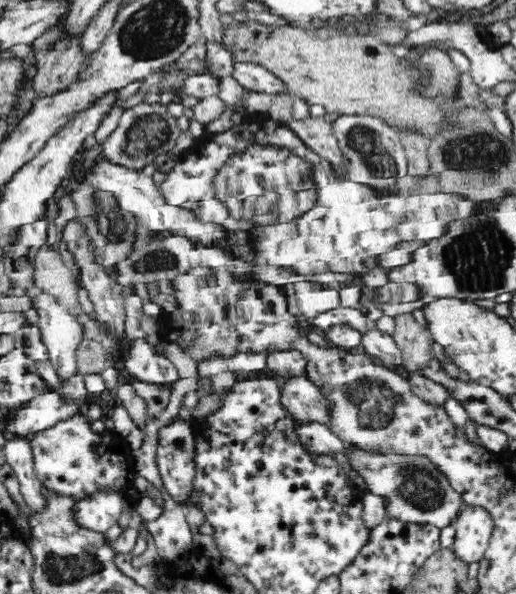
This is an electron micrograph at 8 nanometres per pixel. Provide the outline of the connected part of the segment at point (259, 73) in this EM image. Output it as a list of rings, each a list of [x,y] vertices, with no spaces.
[[[234,61],[232,68],[234,68],[232,70],[234,80],[245,88],[246,93],[249,91],[266,92],[273,95],[280,91],[286,91],[285,84],[264,66],[253,62]]]

